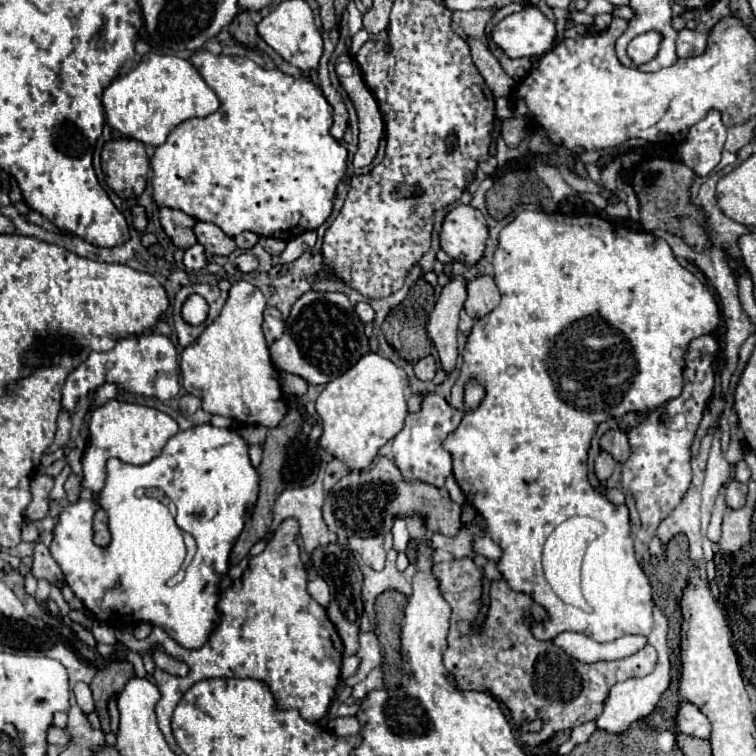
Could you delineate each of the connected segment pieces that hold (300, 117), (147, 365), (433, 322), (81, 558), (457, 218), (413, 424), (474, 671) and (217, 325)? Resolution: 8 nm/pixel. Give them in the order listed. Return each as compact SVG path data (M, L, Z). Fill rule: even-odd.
M198 50L190 62L204 82L216 90L220 108L206 118L190 118L178 124L168 140L156 148L150 166L152 196L158 208L176 208L200 222L212 222L230 238L250 230L288 242L306 230L320 228L332 214L336 186L346 172L346 148L330 134L332 106L320 88L280 70L264 70L250 58Z
M154 332L154 334L140 334L128 336L116 342L110 352L90 352L90 356L66 378L62 388L62 408L70 414L76 410L76 402L86 396L88 392L98 390L104 382L118 384L122 390L142 396L152 396L160 400L170 400L178 394L178 352L174 344Z
M462 278L452 280L448 286L442 288L442 294L428 318L426 330L434 342L434 348L438 350L442 368L446 372L452 372L458 358L458 346L456 346L458 314L462 310L464 300L466 300L466 282Z
M202 424L172 436L160 452L160 456L156 456L148 464L132 466L118 458L110 458L106 472L108 476L106 486L100 494L100 504L92 500L78 500L74 504L68 504L60 512L58 522L54 526L50 552L64 574L64 582L70 586L74 596L82 600L86 610L96 620L108 626L118 626L120 620L148 622L152 626L160 626L182 648L202 648L214 630L214 620L216 624L220 622L220 614L216 610L220 598L220 580L230 568L228 558L232 546L240 536L246 518L252 514L254 502L258 498L258 472L250 464L248 444L242 436L228 428ZM98 506L106 508L108 530L112 530L110 544L102 548L102 556L94 556L92 518ZM188 536L196 540L196 552L186 562ZM184 564L184 580L180 584L174 584L172 588L166 588L166 580L170 580L178 570L182 570Z
M458 204L444 220L440 232L440 246L452 258L464 266L474 266L484 256L484 244L488 228L484 216L472 208Z
M422 392L422 404L418 412L412 412L406 416L406 424L402 432L392 440L392 452L394 452L394 462L406 474L410 480L422 480L432 486L442 488L444 480L452 474L452 462L450 454L442 450L442 440L446 434L450 434L458 422L462 420L462 412L454 410L444 396L436 392Z
M506 580L492 582L490 592L490 608L486 614L486 620L480 630L474 628L456 628L456 620L450 626L450 646L444 650L444 666L454 676L454 682L462 690L480 690L496 700L500 700L512 714L514 722L520 724L524 720L542 718L544 722L550 722L550 734L536 734L536 738L520 738L522 746L538 746L546 740L550 740L560 730L572 730L584 722L596 720L604 710L604 698L620 680L634 676L634 656L618 660L618 662L602 662L602 664L580 664L572 658L564 656L552 642L542 642L532 636L530 626L524 622L526 606L534 604L528 594L514 592L506 584Z
M236 282L228 292L228 300L220 316L202 332L202 336L184 348L180 356L184 388L202 400L208 414L230 416L244 424L278 426L286 416L282 402L280 376L270 360L270 352L262 334L262 312L266 308L264 294L250 282Z

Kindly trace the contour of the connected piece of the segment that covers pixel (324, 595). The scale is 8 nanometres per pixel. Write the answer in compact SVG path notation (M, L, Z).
M320 576L308 582L308 592L310 592L310 596L312 596L320 606L328 608L328 602L330 602L330 590L328 590L326 582L324 582Z

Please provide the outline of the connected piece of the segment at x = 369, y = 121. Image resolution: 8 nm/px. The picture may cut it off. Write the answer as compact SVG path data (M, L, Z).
M354 68L354 74L350 78L340 78L340 84L348 92L348 96L358 112L358 120L360 120L358 152L354 154L352 164L354 164L354 168L364 168L364 166L370 166L376 156L378 142L384 134L384 120L382 120L378 102L372 96L372 92L368 90L368 86L364 84L358 68Z

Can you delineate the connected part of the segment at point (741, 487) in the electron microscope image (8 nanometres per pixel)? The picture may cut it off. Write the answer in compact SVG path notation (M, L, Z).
M728 482L726 486L726 506L728 508L742 508L746 504L746 494L748 494L748 486L742 482Z

